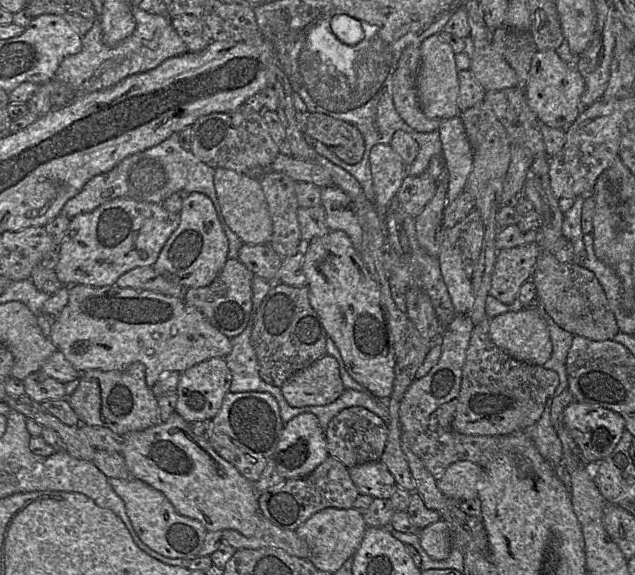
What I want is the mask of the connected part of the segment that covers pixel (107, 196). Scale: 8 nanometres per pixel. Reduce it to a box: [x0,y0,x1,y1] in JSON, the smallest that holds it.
[60,133,243,259]

